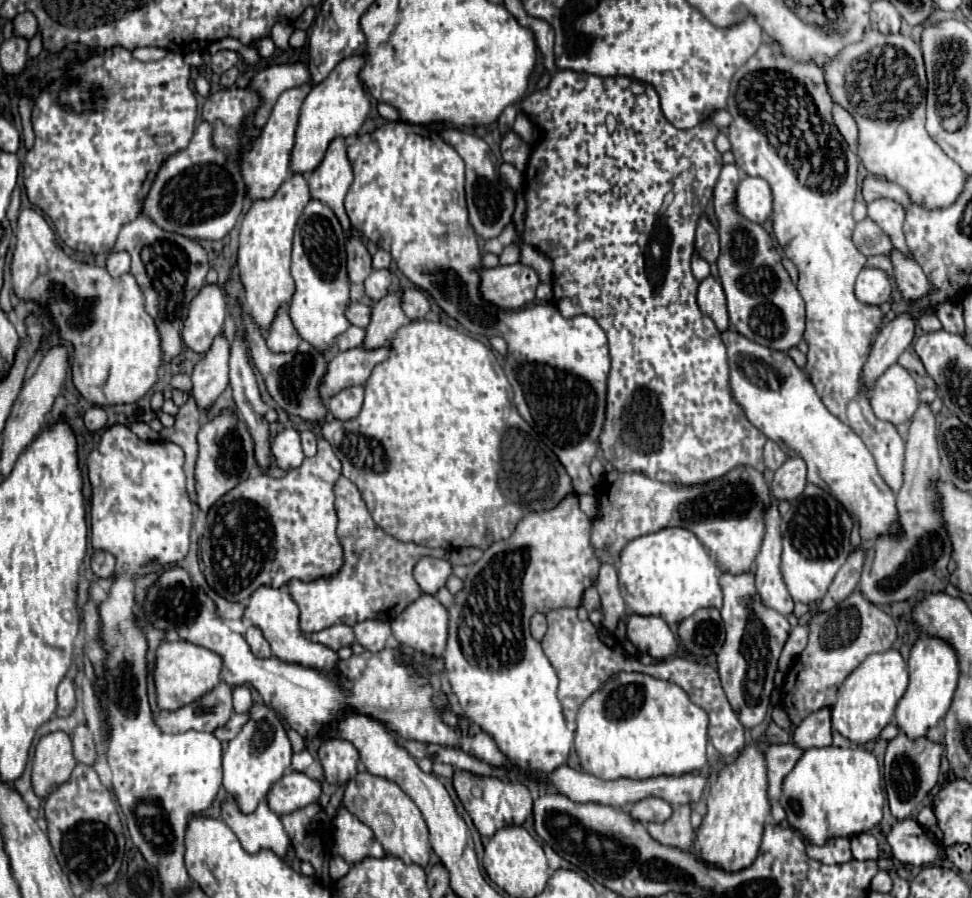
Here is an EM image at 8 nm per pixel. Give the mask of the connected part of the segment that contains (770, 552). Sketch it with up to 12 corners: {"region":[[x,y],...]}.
{"region":[[778,501],[766,511],[756,557],[758,595],[766,607],[790,615],[794,601],[780,573]]}

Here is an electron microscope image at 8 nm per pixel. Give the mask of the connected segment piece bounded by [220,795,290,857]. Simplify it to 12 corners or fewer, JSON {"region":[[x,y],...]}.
{"region":[[234,797],[220,807],[222,821],[248,853],[286,855],[290,837],[262,801],[244,815]]}

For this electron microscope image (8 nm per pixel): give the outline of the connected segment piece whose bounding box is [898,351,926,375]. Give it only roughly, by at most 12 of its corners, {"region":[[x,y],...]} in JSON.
{"region":[[904,351],[898,363],[908,371],[926,373],[914,353]]}

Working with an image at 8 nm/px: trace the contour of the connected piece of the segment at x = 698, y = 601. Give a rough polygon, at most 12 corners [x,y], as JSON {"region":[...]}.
{"region":[[682,527],[630,541],[620,591],[670,627],[722,607],[718,567]]}

